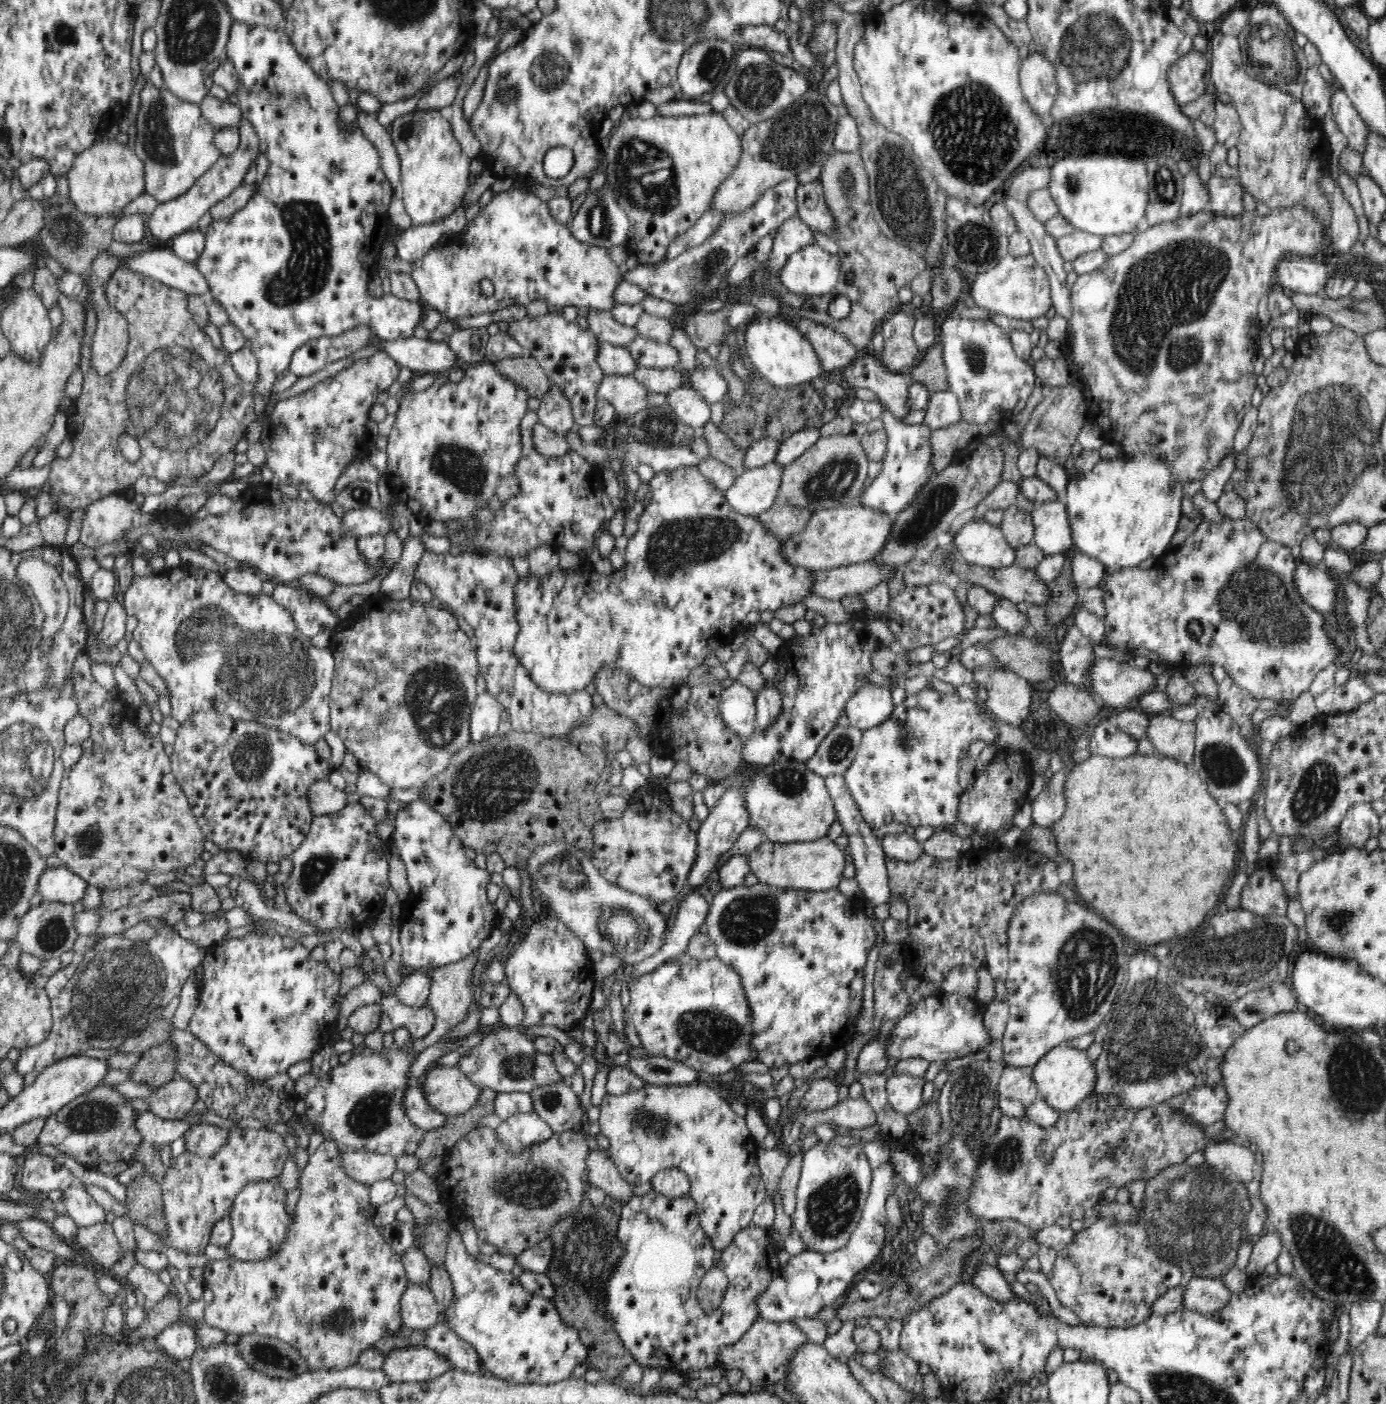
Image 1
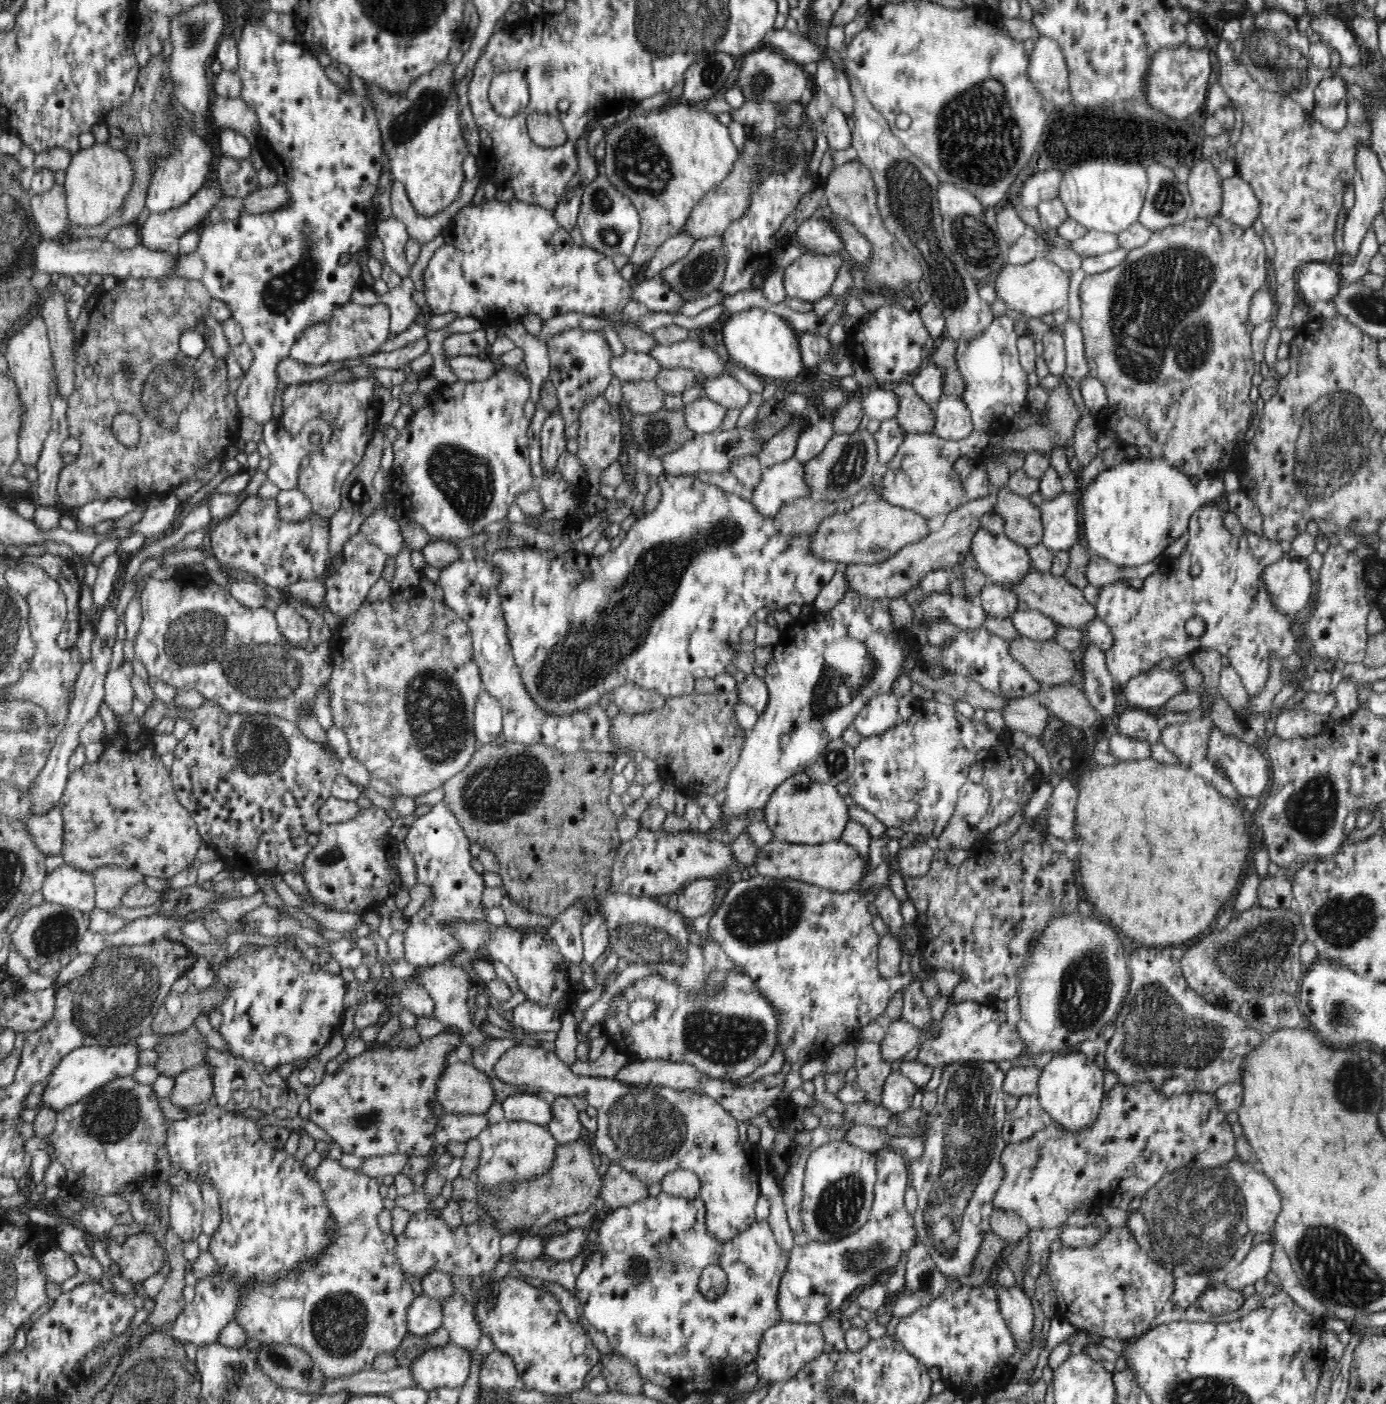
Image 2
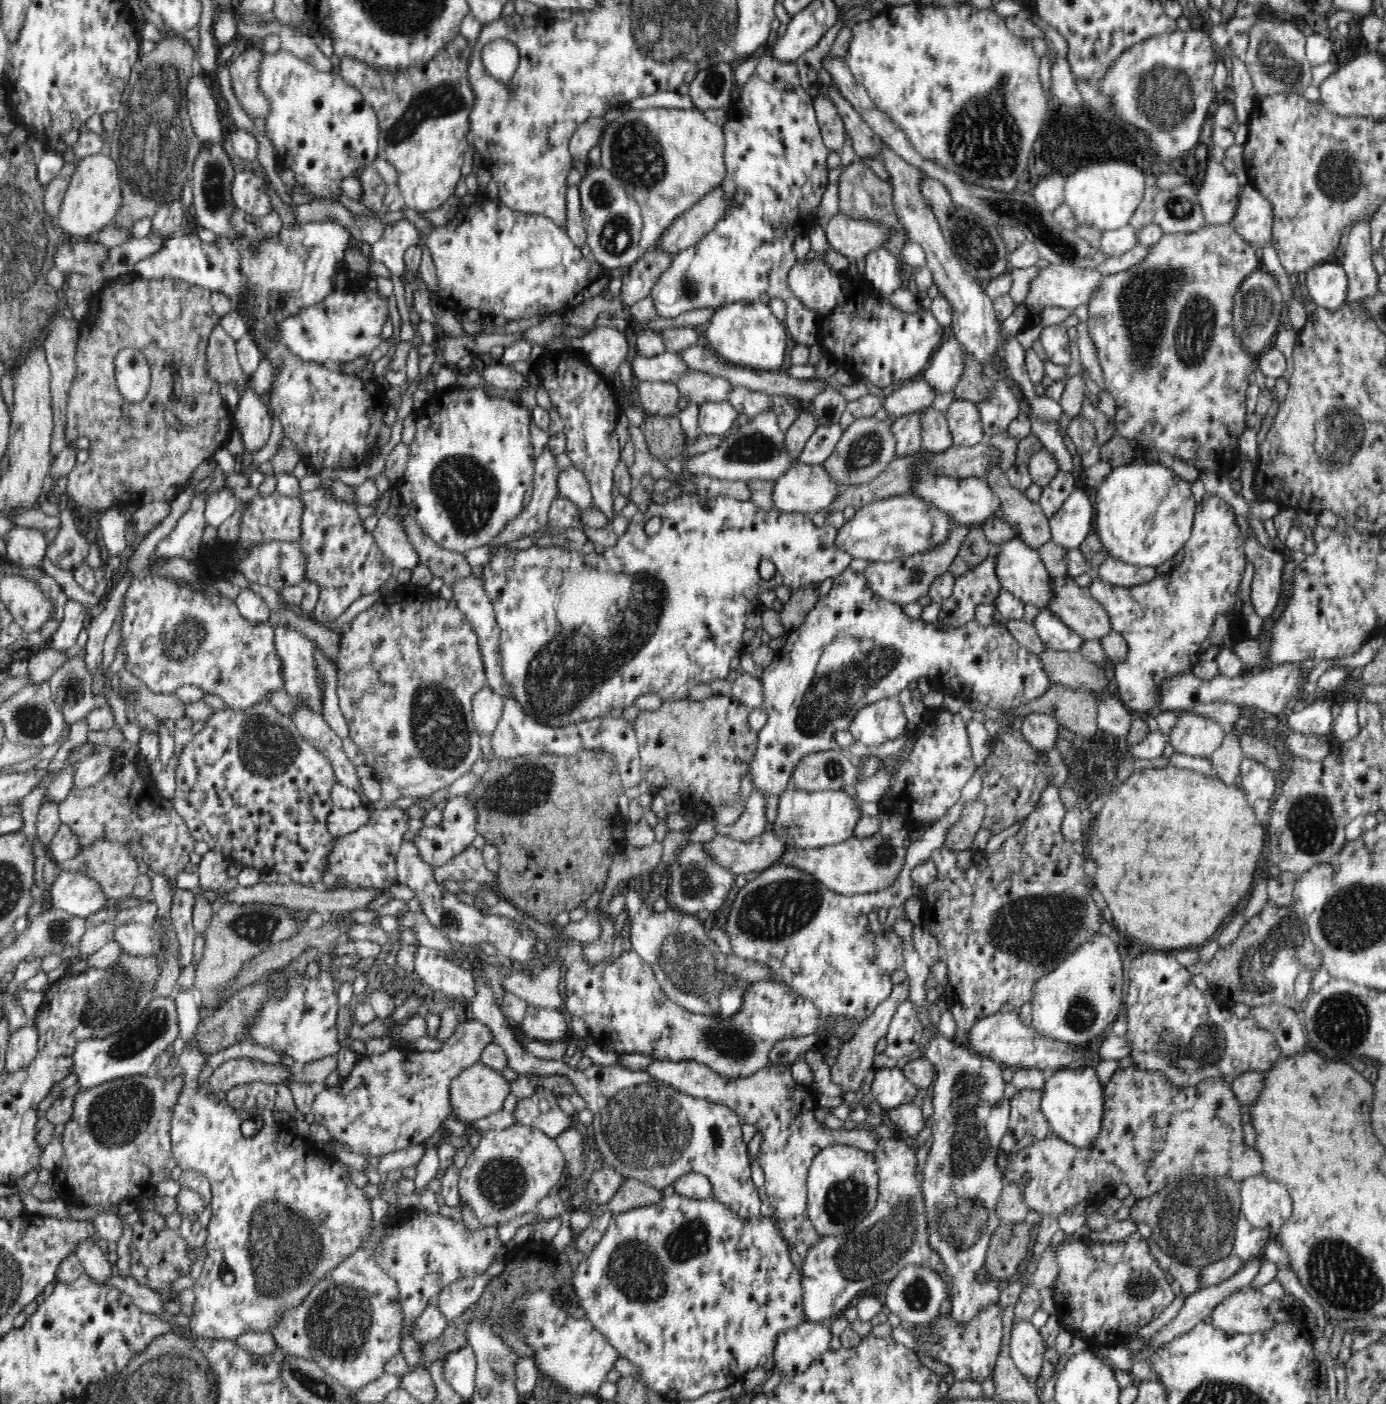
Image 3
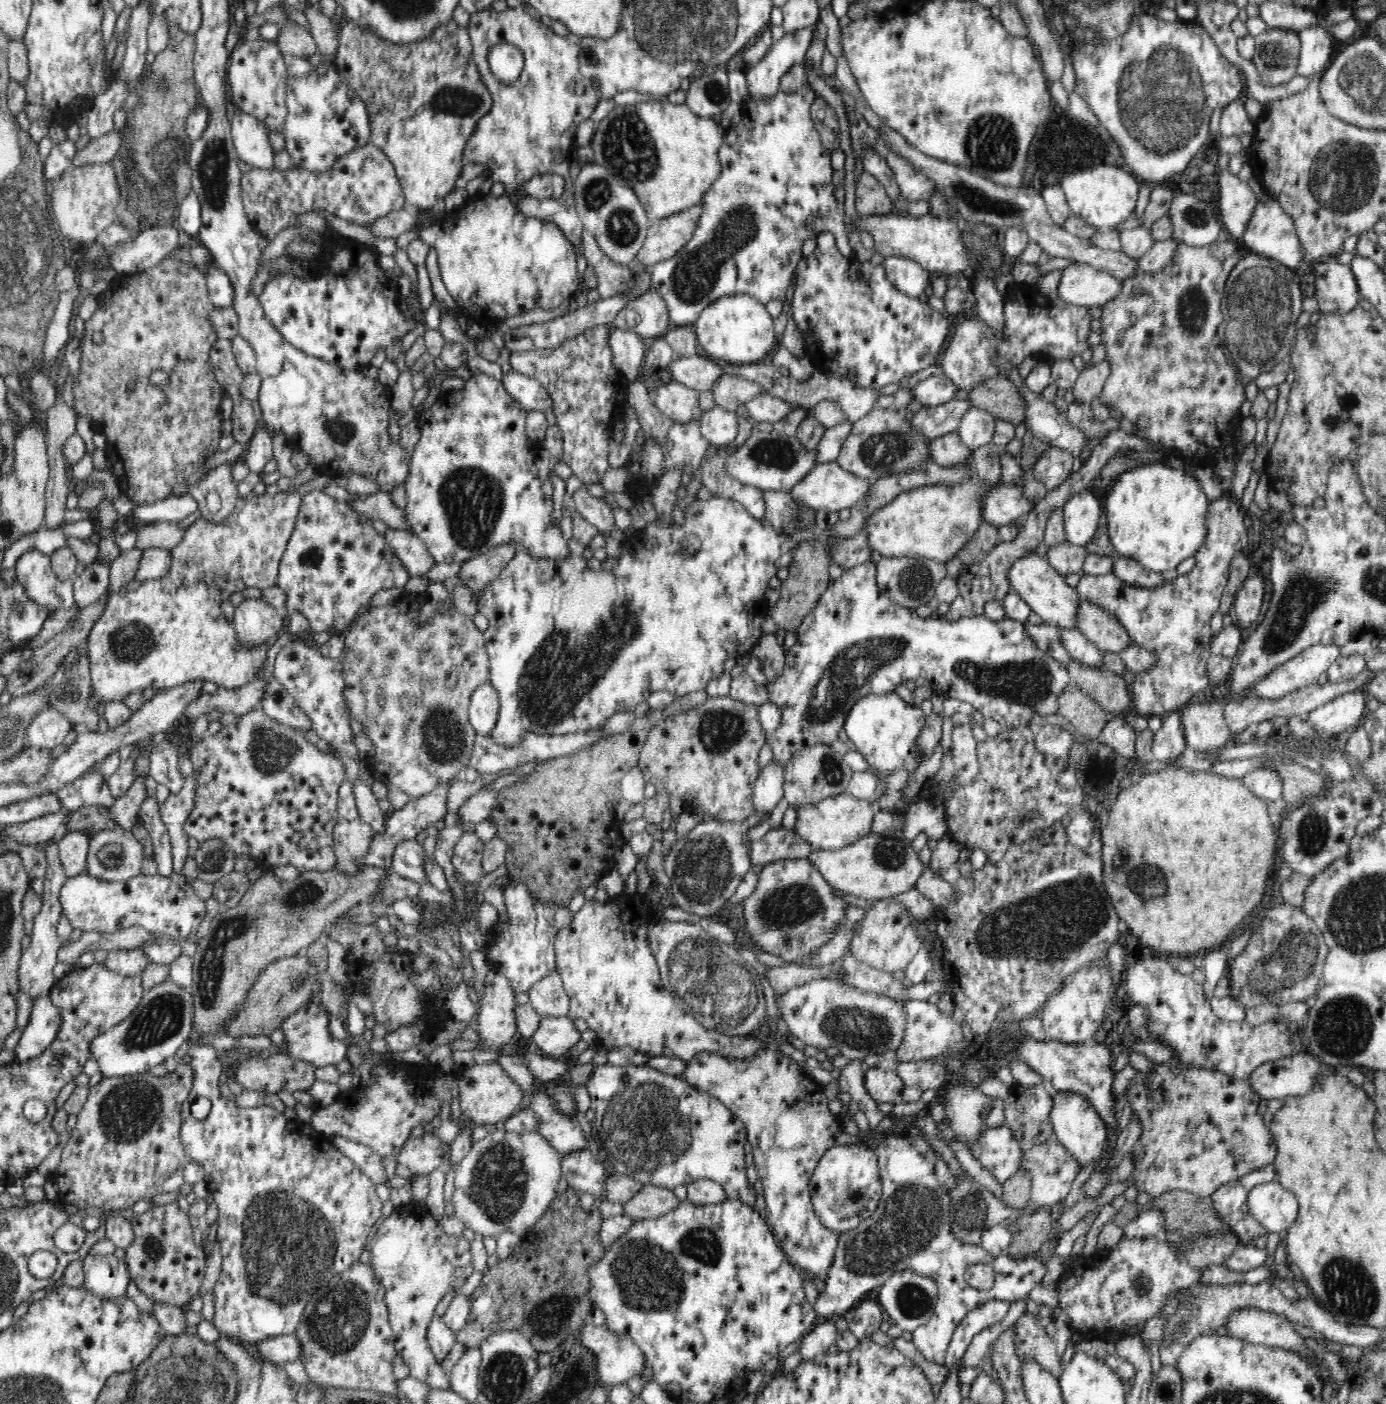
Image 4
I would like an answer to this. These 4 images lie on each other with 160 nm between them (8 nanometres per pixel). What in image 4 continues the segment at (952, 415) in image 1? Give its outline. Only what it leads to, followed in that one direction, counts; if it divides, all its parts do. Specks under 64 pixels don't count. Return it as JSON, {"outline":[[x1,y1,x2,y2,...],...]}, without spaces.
{"outline":[[973,405,964,412,956,432,959,434,960,439,962,439,962,442,969,449,974,450,993,442,994,424,995,417,988,411]]}

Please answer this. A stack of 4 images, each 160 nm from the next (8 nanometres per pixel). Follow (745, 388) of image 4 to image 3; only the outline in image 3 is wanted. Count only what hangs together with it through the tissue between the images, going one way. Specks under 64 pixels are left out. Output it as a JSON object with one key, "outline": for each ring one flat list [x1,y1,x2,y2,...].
{"outline":[[688,370,674,384,677,384,681,396,698,405,706,402,728,401,732,384,724,378,718,378,706,372]]}

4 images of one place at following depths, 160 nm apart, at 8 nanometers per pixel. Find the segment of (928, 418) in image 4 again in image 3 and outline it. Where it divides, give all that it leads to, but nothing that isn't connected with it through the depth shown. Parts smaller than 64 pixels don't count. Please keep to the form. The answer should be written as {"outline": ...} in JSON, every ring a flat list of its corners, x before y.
{"outline":[[920,411,894,419,890,429,892,429,894,437,896,437,896,440,894,440,896,441,896,457,913,455,922,448]]}

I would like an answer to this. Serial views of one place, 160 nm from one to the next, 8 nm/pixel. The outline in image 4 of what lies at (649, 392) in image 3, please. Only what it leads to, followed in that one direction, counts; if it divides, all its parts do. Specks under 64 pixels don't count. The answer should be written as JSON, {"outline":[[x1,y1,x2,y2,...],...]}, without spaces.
{"outline":[[665,381,662,387,652,394,655,408,674,423,686,424,690,420,699,420,698,392,680,382]]}

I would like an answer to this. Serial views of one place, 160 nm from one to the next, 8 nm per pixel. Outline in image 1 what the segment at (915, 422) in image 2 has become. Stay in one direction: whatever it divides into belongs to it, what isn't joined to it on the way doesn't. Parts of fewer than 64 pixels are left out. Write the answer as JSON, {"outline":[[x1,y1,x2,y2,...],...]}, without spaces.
{"outline":[[861,354,849,366,842,370,844,376,844,384,849,388,869,388,873,390,879,400,885,404,888,410,900,421,900,418,906,418,906,414,910,414,908,408,908,388,913,384,909,379,909,373,892,373,882,366,878,358,869,354]]}

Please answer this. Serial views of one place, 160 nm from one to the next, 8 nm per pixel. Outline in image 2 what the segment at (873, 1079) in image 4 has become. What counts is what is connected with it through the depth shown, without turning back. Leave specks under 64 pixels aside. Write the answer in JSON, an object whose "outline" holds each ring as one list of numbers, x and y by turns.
{"outline":[[900,1070,891,1072,883,1085,880,1104,894,1114,904,1112,911,1107,917,1088]]}

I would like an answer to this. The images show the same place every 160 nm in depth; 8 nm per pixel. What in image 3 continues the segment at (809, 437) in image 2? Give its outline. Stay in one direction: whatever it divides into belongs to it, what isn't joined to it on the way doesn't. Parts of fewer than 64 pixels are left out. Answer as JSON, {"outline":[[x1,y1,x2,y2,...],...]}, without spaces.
{"outline":[[832,423,828,425,819,425,814,434,808,438,806,446,802,448,798,460,811,465,822,465,822,462,828,460,828,456,834,452,838,440,842,438,842,425]]}

